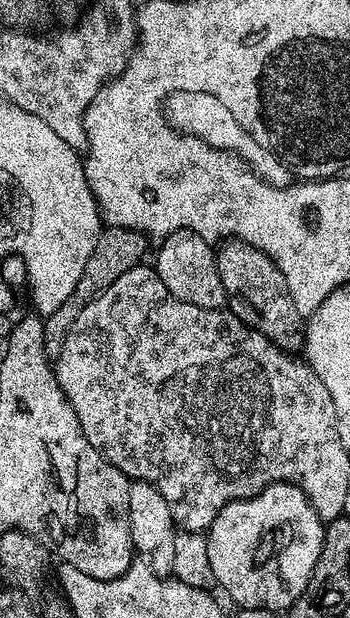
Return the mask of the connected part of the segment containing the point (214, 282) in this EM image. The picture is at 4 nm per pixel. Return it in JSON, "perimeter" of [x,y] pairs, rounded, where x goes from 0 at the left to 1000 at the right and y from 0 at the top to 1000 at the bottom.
{"perimeter":[[[514,372],[457,388],[454,400],[460,408],[449,413],[443,437],[494,479],[580,500],[631,500],[646,495],[637,448],[626,448],[620,414],[600,388],[569,383],[551,374]]]}

